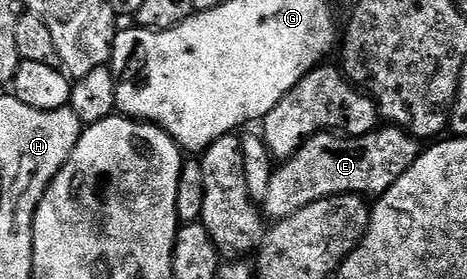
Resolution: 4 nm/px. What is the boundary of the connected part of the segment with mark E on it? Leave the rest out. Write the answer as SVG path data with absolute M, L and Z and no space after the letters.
M382 125L369 131L367 135L357 137L343 137L338 133L313 135L302 144L301 149L292 158L281 160L275 166L272 181L268 185L268 193L260 204L260 210L267 220L277 221L292 217L300 213L300 209L333 195L380 196L388 189L392 189L392 185L396 185L396 181L400 181L404 173L408 173L408 169L417 161L419 154L419 140L411 136L408 131L393 125Z

